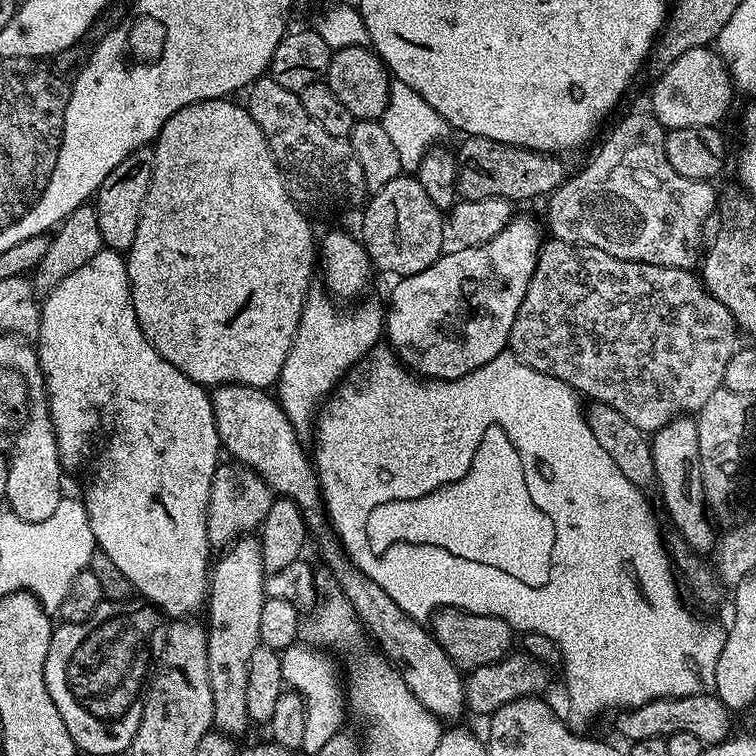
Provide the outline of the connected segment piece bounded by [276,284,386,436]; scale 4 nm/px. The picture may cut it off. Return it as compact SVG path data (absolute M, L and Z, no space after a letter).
M318 284L311 285L308 289L307 298L304 300L302 314L299 316L298 330L295 332L294 342L287 352L282 370L276 383L276 397L283 408L283 412L290 418L291 424L297 433L306 436L311 433L315 425L320 407L325 400L335 391L337 384L347 375L349 369L357 364L362 357L367 356L373 348L377 347L384 336L386 328L386 312L374 300L364 304L352 312L344 312L331 295Z

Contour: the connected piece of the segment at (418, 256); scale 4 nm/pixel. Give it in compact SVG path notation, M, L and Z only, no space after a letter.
M402 174L398 178L394 178L394 182L386 182L386 186L382 186L382 190L371 193L370 199L363 205L363 212L364 217L360 220L358 236L364 242L368 257L371 258L373 265L379 271L381 268L384 272L393 272L393 277L396 278L413 276L429 268L445 251L445 217L434 206L434 202L430 202L426 190L422 190L422 186L416 181L415 175Z

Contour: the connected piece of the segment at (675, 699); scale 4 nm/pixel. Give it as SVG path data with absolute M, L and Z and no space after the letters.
M715 694L698 696L667 696L661 700L651 700L637 708L621 711L616 720L616 728L631 742L638 738L654 738L670 734L694 734L702 738L706 746L720 744L733 735L733 713Z

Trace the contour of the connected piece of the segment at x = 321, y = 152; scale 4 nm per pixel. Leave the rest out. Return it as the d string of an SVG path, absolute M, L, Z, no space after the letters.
M270 78L255 80L246 95L248 113L254 122L258 122L274 162L284 175L284 185L305 213L359 209L365 203L368 192L366 178L362 178L362 165L347 138L330 134L318 126L318 122L306 114L299 95L278 86L278 82Z

